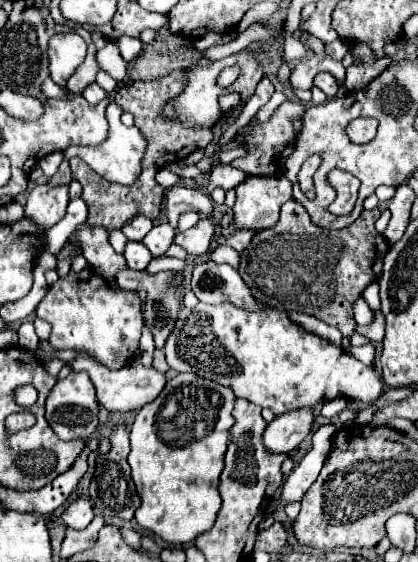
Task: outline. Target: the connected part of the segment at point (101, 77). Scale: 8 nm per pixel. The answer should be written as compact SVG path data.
M100 69L100 71L97 73L96 76L96 82L100 87L102 87L107 93L112 93L116 86L117 82L111 78L108 73L106 73L104 70Z

